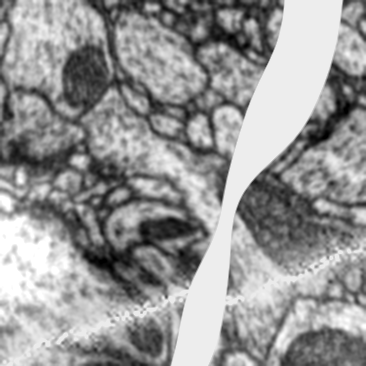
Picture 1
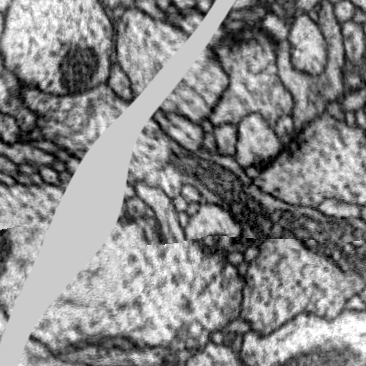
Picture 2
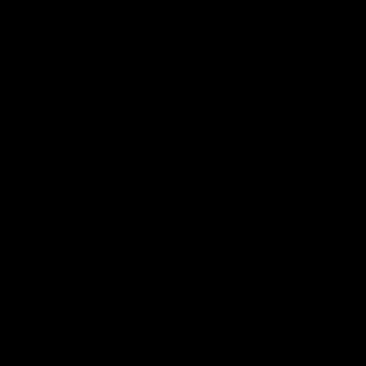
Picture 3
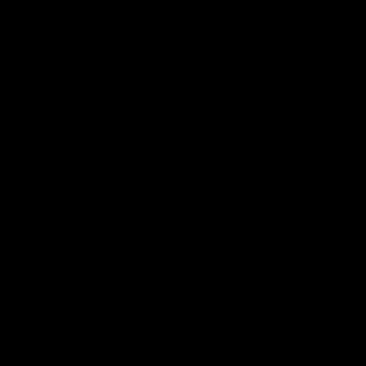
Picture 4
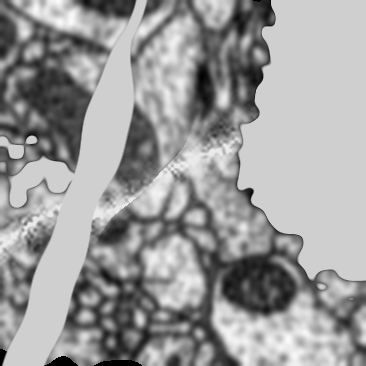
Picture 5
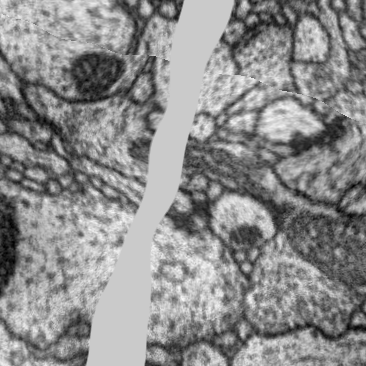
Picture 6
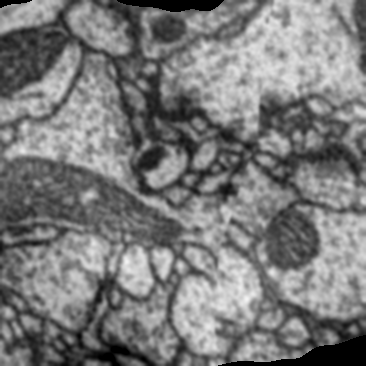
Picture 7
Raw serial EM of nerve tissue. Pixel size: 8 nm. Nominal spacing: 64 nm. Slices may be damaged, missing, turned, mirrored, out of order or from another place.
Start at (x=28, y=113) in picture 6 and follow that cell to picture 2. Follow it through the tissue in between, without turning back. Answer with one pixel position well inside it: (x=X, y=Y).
(x=0, y=88)

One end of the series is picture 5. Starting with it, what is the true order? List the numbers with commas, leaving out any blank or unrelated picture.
5, 1, 7, 2, 6

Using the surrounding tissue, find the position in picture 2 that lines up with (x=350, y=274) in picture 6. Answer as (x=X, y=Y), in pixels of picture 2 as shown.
(x=362, y=262)

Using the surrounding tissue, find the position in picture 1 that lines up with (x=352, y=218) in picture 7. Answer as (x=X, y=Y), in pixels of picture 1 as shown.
(x=28, y=80)

